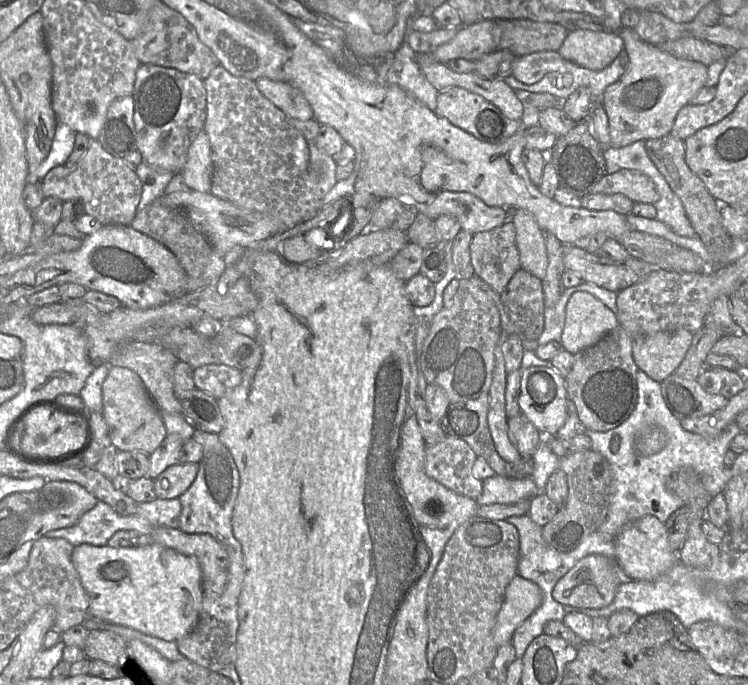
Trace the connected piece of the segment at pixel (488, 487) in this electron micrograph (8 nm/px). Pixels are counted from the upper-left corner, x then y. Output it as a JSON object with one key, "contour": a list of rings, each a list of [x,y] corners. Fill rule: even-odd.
{"contour":[[[493,475],[482,480],[482,493],[478,505],[513,504],[537,496],[538,490],[530,477],[507,478]]]}

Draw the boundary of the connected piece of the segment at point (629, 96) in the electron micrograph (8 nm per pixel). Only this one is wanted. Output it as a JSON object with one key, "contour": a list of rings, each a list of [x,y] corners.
{"contour":[[[622,27],[617,33],[628,54],[628,67],[621,78],[609,85],[602,96],[602,105],[608,117],[609,147],[619,148],[639,140],[658,139],[670,134],[678,112],[705,86],[708,66],[677,58],[657,46],[642,41],[633,29]]]}

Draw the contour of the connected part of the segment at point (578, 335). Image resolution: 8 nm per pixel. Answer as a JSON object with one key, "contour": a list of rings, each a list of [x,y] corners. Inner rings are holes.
{"contour":[[[587,292],[571,296],[566,307],[561,345],[574,355],[596,344],[619,325],[616,315]]]}

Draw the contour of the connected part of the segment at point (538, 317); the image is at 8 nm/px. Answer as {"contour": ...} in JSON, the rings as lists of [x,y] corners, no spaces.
{"contour":[[[519,269],[501,294],[508,317],[521,339],[537,340],[544,330],[542,280]]]}

